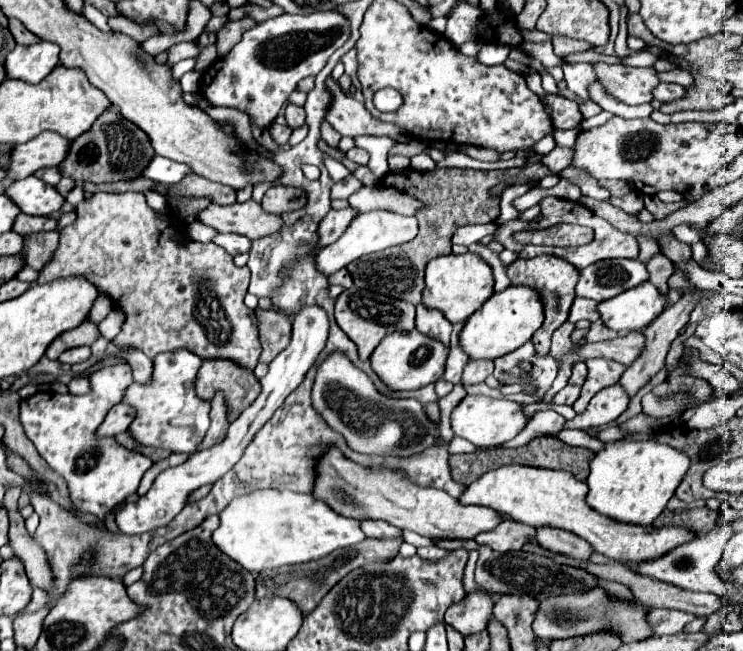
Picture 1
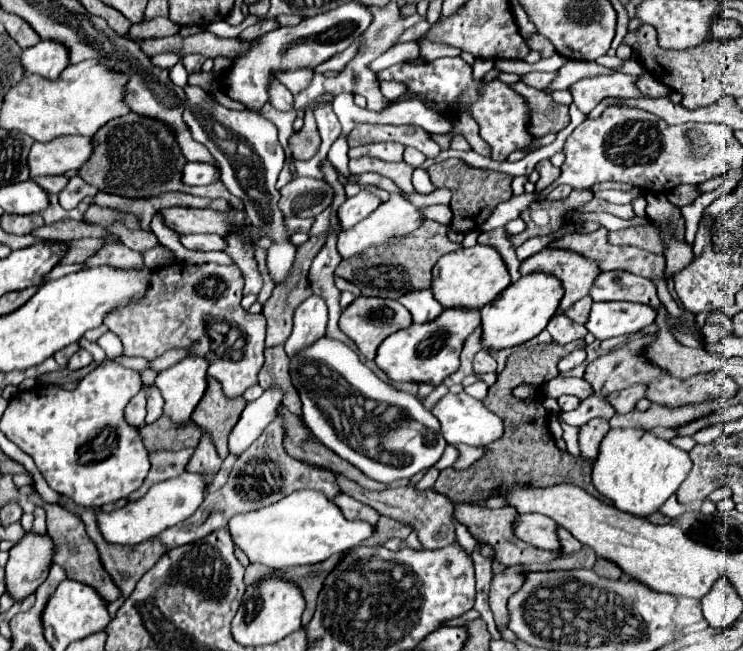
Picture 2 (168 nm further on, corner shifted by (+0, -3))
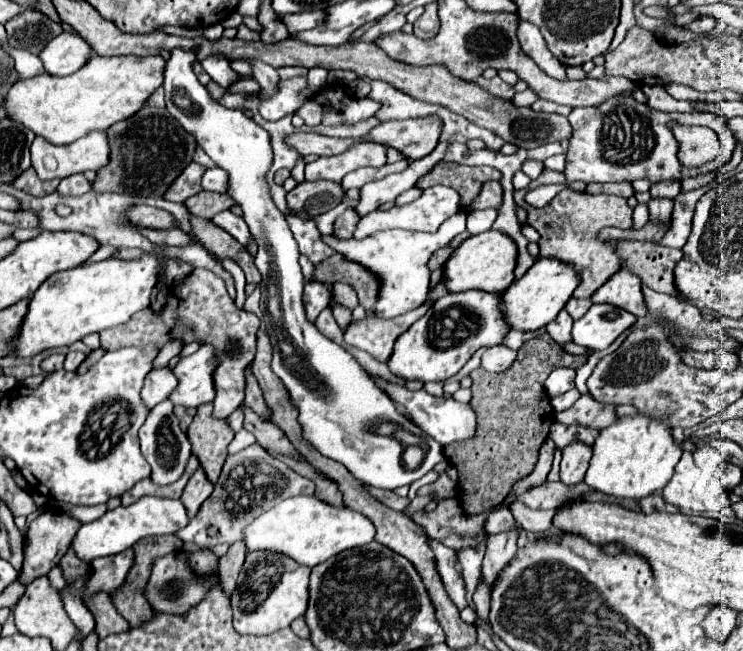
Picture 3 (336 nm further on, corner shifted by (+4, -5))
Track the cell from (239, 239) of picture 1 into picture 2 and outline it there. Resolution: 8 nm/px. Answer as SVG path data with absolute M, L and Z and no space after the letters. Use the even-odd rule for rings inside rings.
M183 234L179 242L189 250L223 250L225 242L219 234Z

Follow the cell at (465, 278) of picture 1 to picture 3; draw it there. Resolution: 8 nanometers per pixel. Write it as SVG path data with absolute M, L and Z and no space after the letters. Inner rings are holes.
M487 230L483 234L471 236L451 254L451 258L443 266L443 284L449 292L465 292L465 290L483 290L491 294L503 294L513 282L517 248L511 238L499 234L495 230Z

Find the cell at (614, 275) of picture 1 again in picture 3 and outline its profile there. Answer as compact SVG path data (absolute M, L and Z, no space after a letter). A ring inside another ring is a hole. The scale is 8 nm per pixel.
M619 270L617 274L613 274L593 296L593 302L605 302L605 304L613 304L617 308L623 308L631 314L635 314L637 318L647 316L647 304L645 304L645 296L641 290L641 282L639 278L635 278L635 274L631 274L629 270Z

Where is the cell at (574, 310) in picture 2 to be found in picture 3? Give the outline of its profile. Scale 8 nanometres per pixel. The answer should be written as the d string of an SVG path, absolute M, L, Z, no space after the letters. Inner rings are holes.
M571 298L569 302L567 302L567 306L565 306L565 310L569 312L569 316L573 318L573 320L579 320L581 316L585 316L585 312L591 308L591 300L589 298L585 298L585 300L577 300L577 298Z

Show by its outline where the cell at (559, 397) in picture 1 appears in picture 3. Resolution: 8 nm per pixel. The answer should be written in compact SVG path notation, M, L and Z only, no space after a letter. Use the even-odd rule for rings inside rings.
M573 388L573 390L569 390L569 392L565 392L565 394L561 394L561 396L555 396L555 398L551 398L551 406L555 408L555 412L563 412L563 410L569 410L575 402L577 402L577 398L579 398L581 394Z

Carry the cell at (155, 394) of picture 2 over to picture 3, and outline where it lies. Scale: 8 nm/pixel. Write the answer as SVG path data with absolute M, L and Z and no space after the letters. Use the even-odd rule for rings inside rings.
M169 400L157 404L149 410L145 424L139 430L141 438L141 454L151 466L151 480L157 484L171 484L175 478L179 478L185 470L185 464L191 456L191 444L187 436L179 428L179 420L173 416L173 404Z

